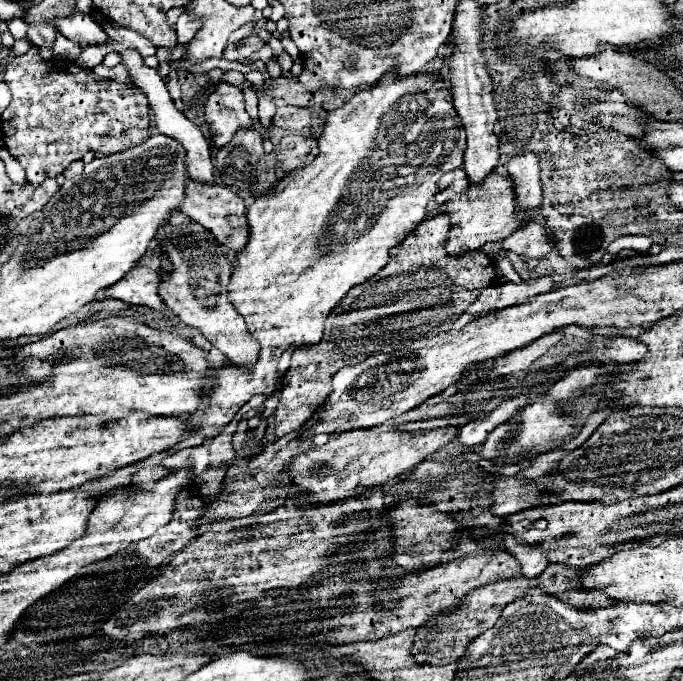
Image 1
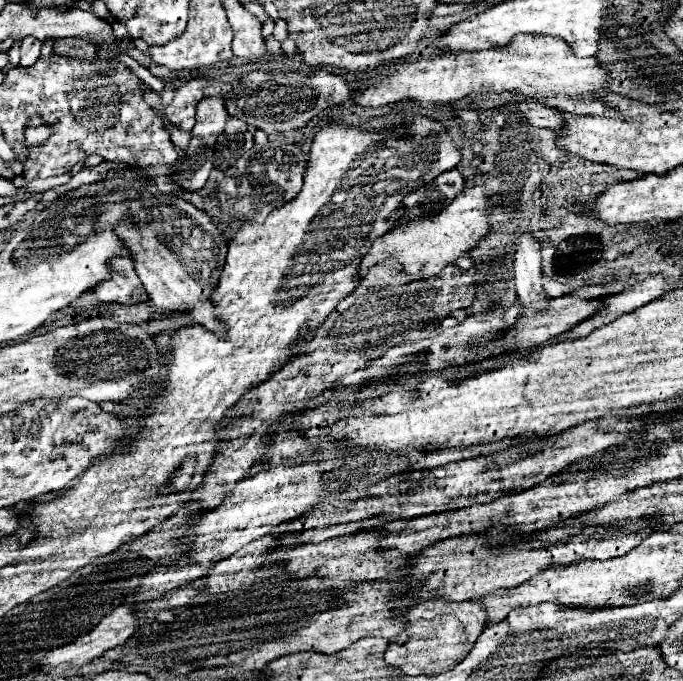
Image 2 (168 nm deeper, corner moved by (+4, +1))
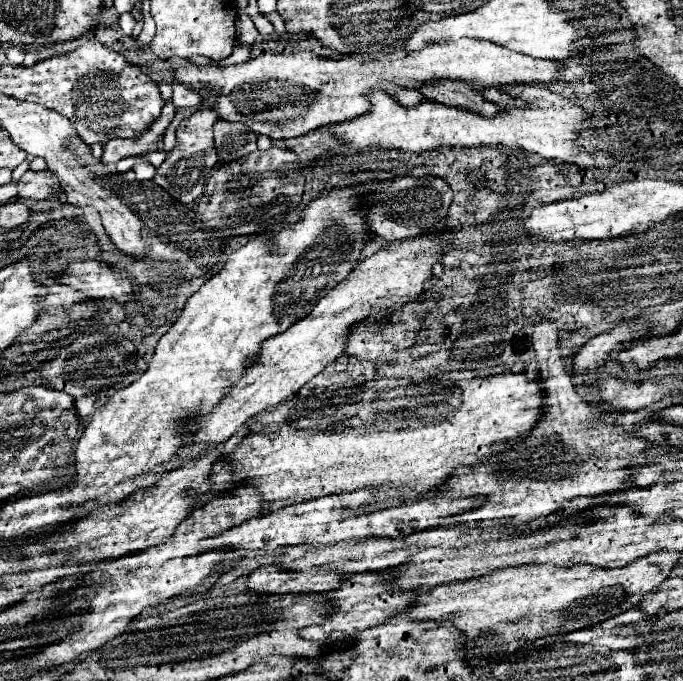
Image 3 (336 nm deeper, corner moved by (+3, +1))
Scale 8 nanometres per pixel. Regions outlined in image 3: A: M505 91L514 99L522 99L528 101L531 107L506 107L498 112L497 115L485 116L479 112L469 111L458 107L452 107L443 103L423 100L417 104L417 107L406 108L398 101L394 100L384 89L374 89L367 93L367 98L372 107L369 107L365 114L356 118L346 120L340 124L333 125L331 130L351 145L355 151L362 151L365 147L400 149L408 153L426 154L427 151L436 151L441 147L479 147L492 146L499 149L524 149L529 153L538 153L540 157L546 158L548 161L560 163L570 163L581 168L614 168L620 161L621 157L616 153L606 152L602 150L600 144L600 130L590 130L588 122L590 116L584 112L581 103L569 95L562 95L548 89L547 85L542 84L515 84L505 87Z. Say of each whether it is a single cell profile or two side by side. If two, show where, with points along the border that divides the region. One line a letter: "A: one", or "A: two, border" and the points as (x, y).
A: one

